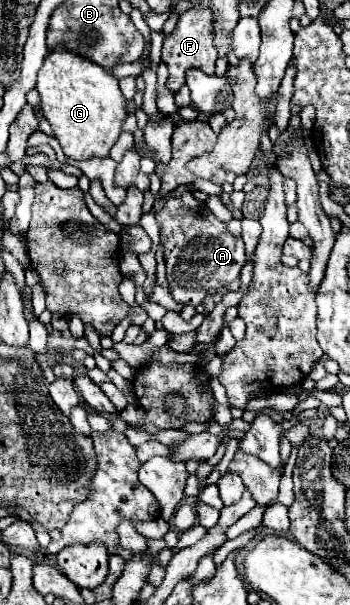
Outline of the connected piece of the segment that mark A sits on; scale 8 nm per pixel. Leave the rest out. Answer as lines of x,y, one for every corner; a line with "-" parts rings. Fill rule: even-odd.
189,191
169,199
164,209
156,211
156,219
160,223
160,243
166,253
170,293
178,303
196,307
202,303
210,289
222,289
240,275
240,269
244,267
246,261
244,241
242,237
232,235
228,231
228,225
218,221
214,215
197,215
203,210
203,203
195,199
-
164,209
183,211
166,213
-
187,212
196,215
177,215

